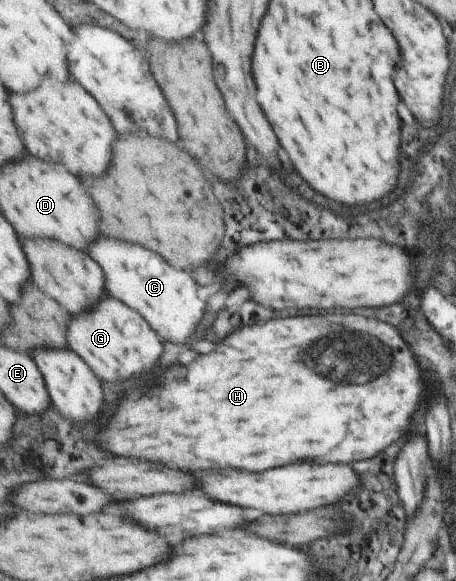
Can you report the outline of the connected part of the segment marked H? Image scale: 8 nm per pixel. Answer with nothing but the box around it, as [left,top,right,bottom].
[97,313,423,471]

